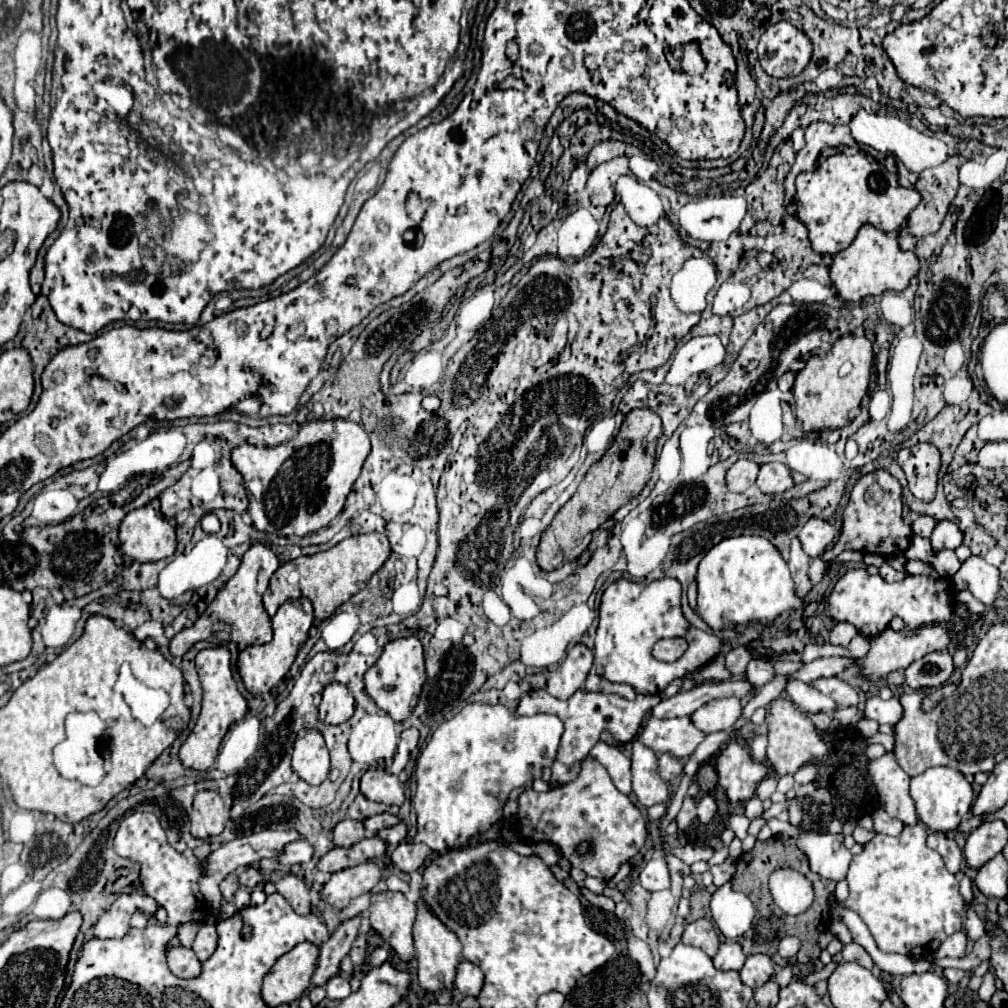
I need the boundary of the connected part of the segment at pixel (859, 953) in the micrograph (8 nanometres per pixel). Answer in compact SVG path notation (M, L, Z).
M856 943L846 945L846 947L842 949L842 957L844 957L844 961L846 961L846 963L854 961L854 963L864 965L866 969L872 969L872 967L874 967L874 963L872 963L870 955L868 955L868 953L866 953L866 951L864 951L860 945L856 945Z

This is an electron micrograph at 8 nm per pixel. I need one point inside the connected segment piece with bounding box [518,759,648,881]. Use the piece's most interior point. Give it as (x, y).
(590, 807)

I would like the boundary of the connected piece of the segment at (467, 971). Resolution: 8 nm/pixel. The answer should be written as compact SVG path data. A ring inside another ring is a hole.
M462 961L458 967L458 975L456 975L454 985L464 997L468 997L468 995L478 997L480 989L484 987L484 973L474 963Z

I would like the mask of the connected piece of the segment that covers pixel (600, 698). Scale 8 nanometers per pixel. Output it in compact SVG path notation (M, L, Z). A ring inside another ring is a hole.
M536 689L536 691L528 691L520 699L516 713L518 715L538 715L538 713L556 715L564 723L564 729L566 729L562 739L560 739L560 747L558 747L556 759L560 763L572 765L572 763L584 759L590 753L590 749L598 743L600 733L604 729L608 729L616 741L622 741L622 743L632 741L636 737L640 725L642 725L644 715L658 701L660 701L660 697L652 695L652 693L638 693L636 699L628 701L628 699L616 697L612 693L592 693L592 691L584 691L584 689L576 691L570 699L560 701L560 699L554 699L552 695L548 695L544 689Z

